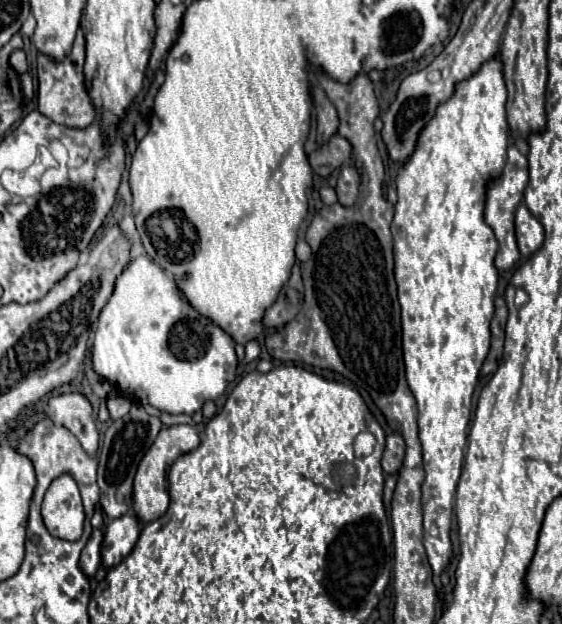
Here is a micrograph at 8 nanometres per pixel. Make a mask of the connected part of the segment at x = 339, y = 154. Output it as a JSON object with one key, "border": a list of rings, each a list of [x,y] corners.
{"border":[[[334,134],[330,138],[330,142],[322,148],[318,148],[310,158],[310,166],[318,176],[330,176],[336,168],[340,168],[342,164],[346,164],[350,160],[352,148],[350,142],[346,138],[342,138],[340,134]]]}

